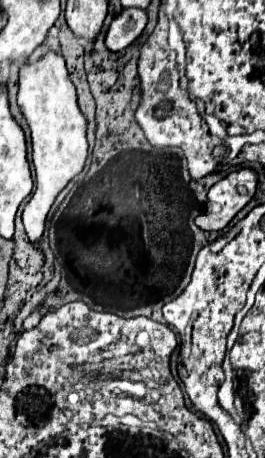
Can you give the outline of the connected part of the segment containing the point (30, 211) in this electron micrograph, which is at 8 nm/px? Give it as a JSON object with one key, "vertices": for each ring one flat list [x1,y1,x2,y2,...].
{"vertices":[[48,52,36,62,26,62,20,68,20,90,18,104,32,132,32,162,34,162,34,190,22,212,22,222,30,242,38,242,48,210,60,190,84,168,88,156,86,142,86,120,78,108,76,88,68,78,64,58,60,54]]}

